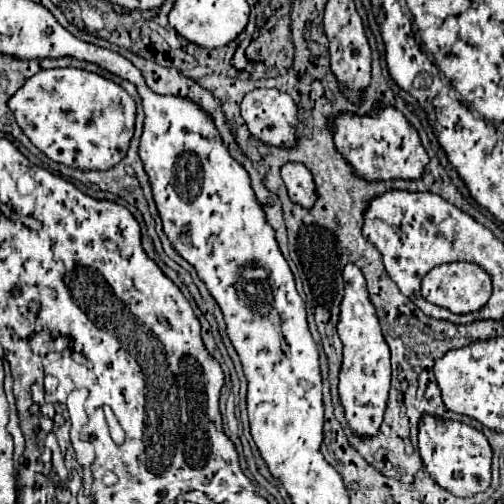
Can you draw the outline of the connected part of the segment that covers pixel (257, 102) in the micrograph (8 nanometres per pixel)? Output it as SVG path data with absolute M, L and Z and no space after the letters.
M258 88L244 96L242 100L242 118L252 136L262 140L264 144L292 148L296 146L296 126L298 126L298 106L286 92Z

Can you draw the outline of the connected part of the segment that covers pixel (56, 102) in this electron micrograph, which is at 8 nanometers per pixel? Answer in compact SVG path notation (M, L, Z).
M78 68L38 72L10 98L8 106L38 150L76 170L110 170L126 156L134 136L136 104L132 96L112 80Z

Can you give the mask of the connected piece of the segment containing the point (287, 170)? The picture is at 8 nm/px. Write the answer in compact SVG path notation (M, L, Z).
M290 162L282 166L282 178L288 188L288 196L294 204L300 204L304 208L312 208L318 194L316 194L316 182L312 178L312 172L298 162Z

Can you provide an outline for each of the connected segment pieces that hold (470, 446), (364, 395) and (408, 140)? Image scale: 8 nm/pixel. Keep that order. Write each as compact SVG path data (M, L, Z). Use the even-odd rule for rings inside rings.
M424 414L424 466L428 474L452 492L454 496L474 496L478 492L484 492L490 486L490 462L492 462L492 448L488 444L488 438L456 420L442 422L444 426L438 430L438 418L432 414Z
M352 262L343 269L344 300L340 304L338 334L344 344L344 362L340 370L340 400L348 418L350 428L358 436L374 436L382 424L382 414L386 408L391 386L390 348L382 336L376 310L368 298L364 274Z
M392 106L374 108L370 116L364 118L354 114L340 114L336 120L332 120L332 130L336 148L366 180L420 178L428 164L428 154L420 144L418 132L408 124L402 112L394 110Z

